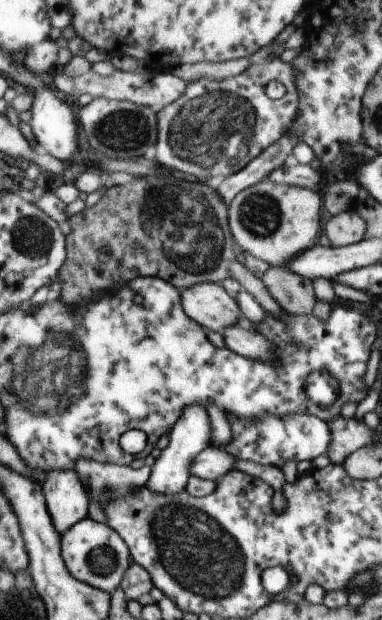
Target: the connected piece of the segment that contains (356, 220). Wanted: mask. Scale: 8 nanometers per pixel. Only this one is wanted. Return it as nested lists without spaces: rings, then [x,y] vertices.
[[[352,209],[331,216],[325,224],[324,236],[330,246],[342,247],[364,239],[365,224],[358,213]]]

